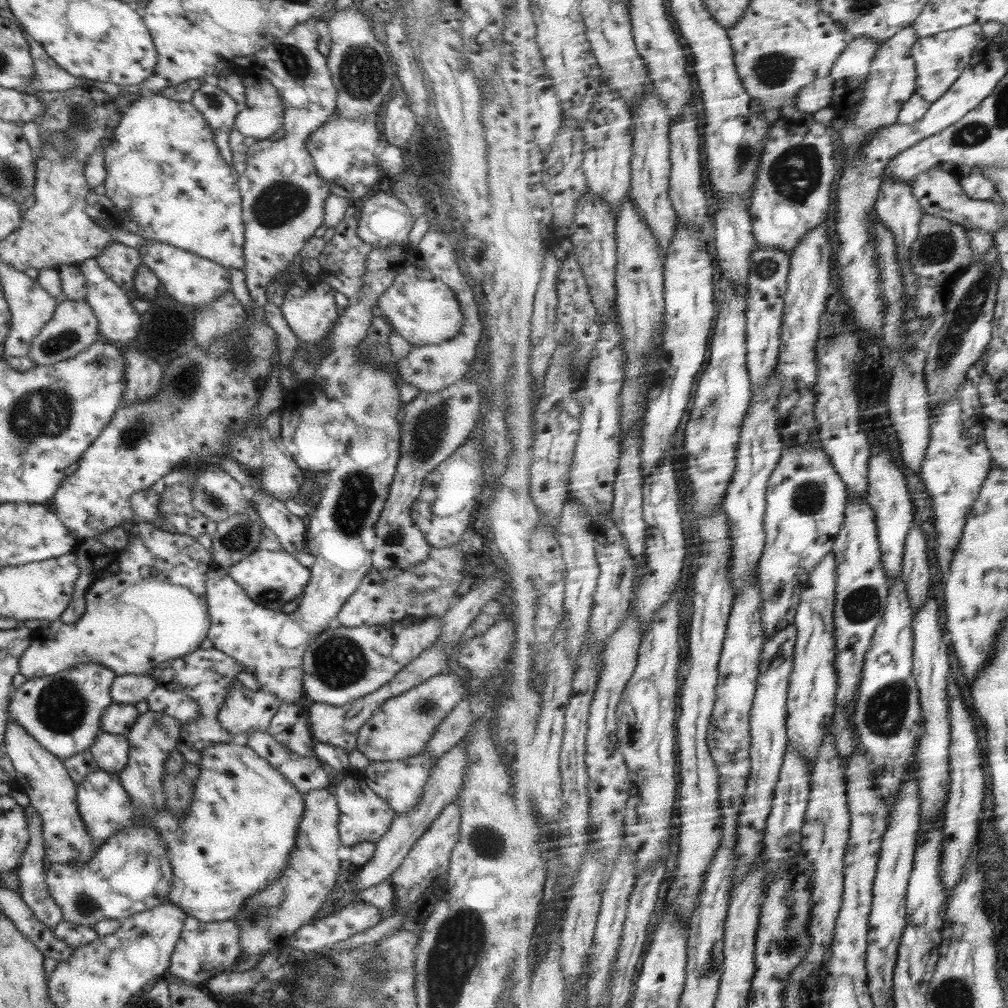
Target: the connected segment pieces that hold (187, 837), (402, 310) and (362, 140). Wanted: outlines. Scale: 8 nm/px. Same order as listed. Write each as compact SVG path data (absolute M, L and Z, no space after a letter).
M233 743L210 745L201 750L201 758L198 765L200 774L193 782L189 811L183 817L177 817L170 809L166 808L153 816L149 826L153 826L159 832L161 841L164 843L165 850L167 850L166 859L173 870L171 891L167 902L179 906L187 916L193 916L204 922L220 922L231 919L249 896L252 896L260 889L266 888L269 884L275 883L275 880L283 873L283 870L288 867L289 852L295 847L295 836L304 814L304 793L297 790L277 768L274 768L267 760L260 758L248 745L241 746Z
M420 265L404 266L396 273L390 288L379 297L377 313L390 321L395 330L410 345L434 345L453 339L464 324L464 315L452 289Z
M335 112L308 137L307 149L316 172L327 180L331 194L358 204L372 193L372 186L382 177L377 165L377 153L383 148L381 136L382 132L375 125L375 117L346 119Z

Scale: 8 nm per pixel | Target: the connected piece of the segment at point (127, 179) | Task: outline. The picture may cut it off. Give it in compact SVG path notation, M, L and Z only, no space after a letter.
M162 92L156 94L144 94L141 99L134 101L128 106L126 114L124 114L122 122L119 123L112 140L104 149L104 166L106 169L106 178L104 188L106 196L114 203L116 207L117 226L125 231L130 231L138 236L142 236L146 241L153 240L171 244L176 248L185 250L184 252L192 252L196 256L212 260L214 263L221 264L227 269L242 269L244 266L243 246L245 241L245 228L242 220L241 194L238 188L239 173L234 170L233 165L229 165L223 156L220 156L219 148L214 140L214 133L208 122L203 118L202 114L192 106L191 102L180 102L166 98Z

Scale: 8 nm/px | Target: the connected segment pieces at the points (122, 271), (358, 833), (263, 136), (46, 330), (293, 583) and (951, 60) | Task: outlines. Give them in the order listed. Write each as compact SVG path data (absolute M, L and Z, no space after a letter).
M112 241L96 257L100 268L125 291L133 290L135 268L142 265L139 249Z
M350 775L344 776L336 786L336 798L340 811L339 837L344 846L351 847L359 842L378 842L391 827L392 819L396 815L386 799L377 792L372 792L364 780L357 780Z
M241 74L245 86L245 102L236 116L235 129L245 137L265 142L274 134L281 134L284 105L278 91L268 80Z
M68 300L57 305L52 318L41 328L41 333L29 344L27 357L36 365L55 365L62 360L68 360L79 352L86 350L92 343L100 341L98 319L93 313L92 307L83 300Z
M260 549L228 567L227 574L235 580L252 601L256 601L264 608L276 610L296 596L301 596L308 585L311 573L309 570L299 563L292 553Z
M980 23L964 26L956 31L945 31L929 38L921 38L912 51L917 60L919 72L919 90L917 92L920 93L920 96L928 99L932 104L940 100L971 65L974 53L984 38L984 30Z

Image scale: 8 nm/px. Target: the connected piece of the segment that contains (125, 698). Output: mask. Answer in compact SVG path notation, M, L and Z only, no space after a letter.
M123 674L114 677L111 697L114 703L135 705L145 701L156 686L158 682L152 675Z

